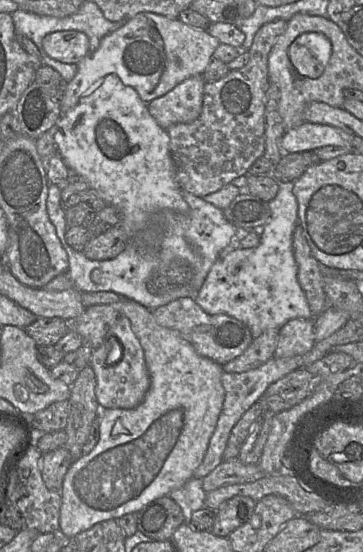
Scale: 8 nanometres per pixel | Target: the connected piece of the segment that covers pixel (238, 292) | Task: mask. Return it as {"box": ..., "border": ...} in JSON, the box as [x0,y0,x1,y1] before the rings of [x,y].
{"box":[195,182,314,338],"border":[[[294,182],[279,183],[276,197],[269,201],[271,220],[257,232],[260,243],[253,248],[232,247],[227,250],[212,265],[195,298],[207,314],[225,314],[243,322],[253,338],[267,329],[280,330],[289,320],[314,317],[297,278],[293,233],[299,224],[299,217],[293,187]]]}

